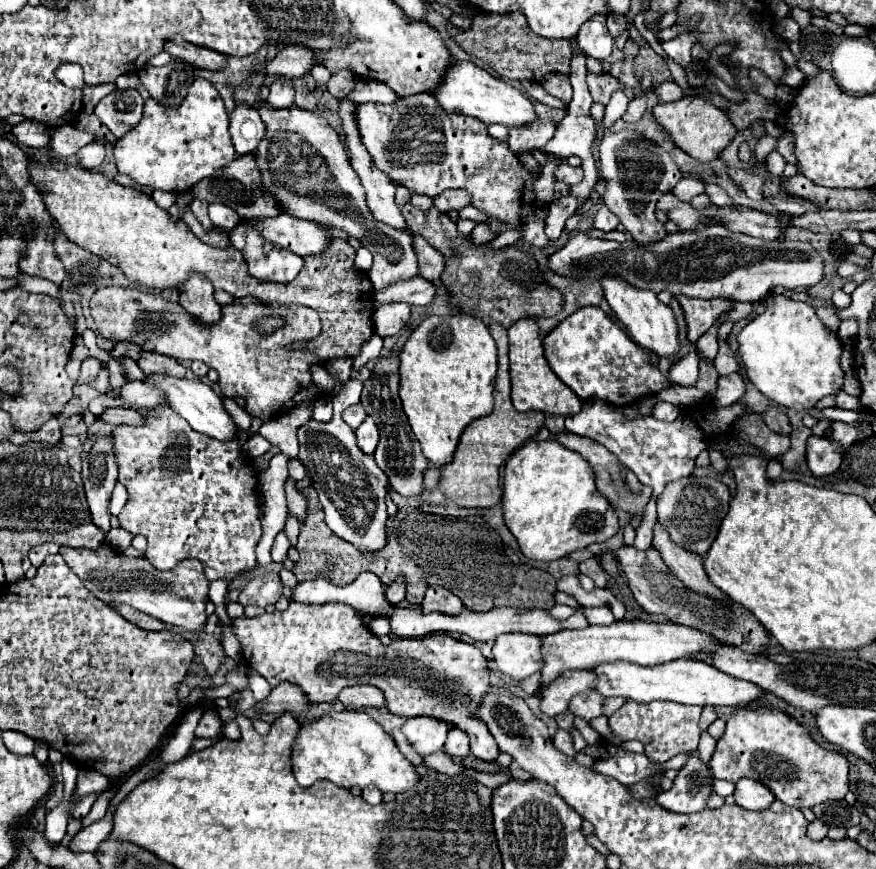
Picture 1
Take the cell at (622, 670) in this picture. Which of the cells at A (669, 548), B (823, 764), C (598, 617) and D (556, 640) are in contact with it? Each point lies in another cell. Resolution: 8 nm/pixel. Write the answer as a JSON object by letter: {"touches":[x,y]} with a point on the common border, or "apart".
{"A":"apart","B":{"touches":[740,706]},"C":"apart","D":{"touches":[639,663]}}

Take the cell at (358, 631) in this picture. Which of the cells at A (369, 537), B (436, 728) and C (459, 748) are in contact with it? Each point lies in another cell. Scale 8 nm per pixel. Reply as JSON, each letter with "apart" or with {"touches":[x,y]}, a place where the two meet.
{"A":"apart","B":{"touches":[432,717]},"C":{"touches":[466,733]}}

